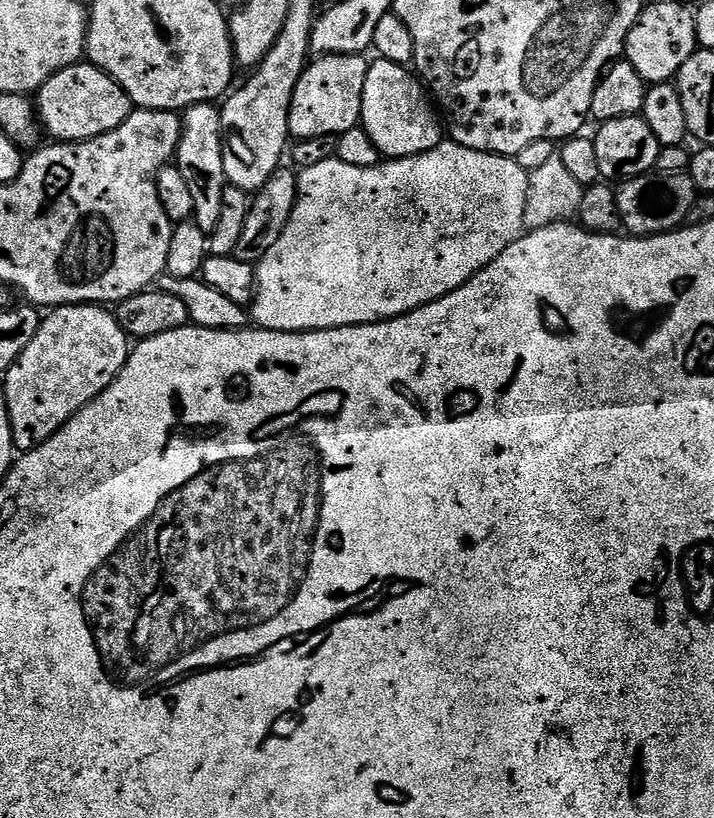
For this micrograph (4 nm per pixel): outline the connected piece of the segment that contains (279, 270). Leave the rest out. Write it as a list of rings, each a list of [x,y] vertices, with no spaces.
[[[441,142],[434,146],[432,150],[426,150],[425,153],[418,153],[416,156],[402,157],[400,159],[385,159],[378,166],[346,166],[346,162],[341,160],[327,160],[326,162],[318,162],[318,166],[310,166],[303,169],[298,176],[298,198],[294,202],[294,210],[290,214],[290,222],[286,222],[286,230],[282,230],[282,238],[278,238],[278,242],[274,242],[274,246],[270,246],[270,250],[266,250],[266,254],[262,257],[259,264],[255,265],[256,270],[256,298],[250,305],[250,316],[254,321],[255,327],[269,328],[275,332],[317,332],[318,330],[330,330],[331,328],[345,328],[346,326],[358,326],[359,324],[377,324],[379,320],[392,320],[396,316],[404,316],[408,312],[412,312],[416,308],[426,306],[430,302],[434,302],[438,298],[442,298],[446,294],[450,294],[454,290],[458,290],[458,286],[462,286],[474,274],[478,274],[486,266],[490,266],[490,262],[494,262],[494,258],[498,258],[498,254],[502,254],[502,250],[506,250],[511,244],[524,235],[523,214],[526,209],[526,190],[528,189],[529,169],[520,165],[519,159],[511,156],[496,156],[492,152],[479,152],[473,148],[467,148],[455,142]]]

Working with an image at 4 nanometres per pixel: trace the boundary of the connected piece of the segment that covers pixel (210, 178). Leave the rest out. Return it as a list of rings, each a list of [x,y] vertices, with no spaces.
[[[215,103],[195,104],[183,113],[180,126],[180,144],[176,148],[174,166],[182,170],[188,189],[194,197],[196,225],[211,234],[218,226],[222,214],[222,194],[226,187],[224,178],[224,131],[220,108]]]

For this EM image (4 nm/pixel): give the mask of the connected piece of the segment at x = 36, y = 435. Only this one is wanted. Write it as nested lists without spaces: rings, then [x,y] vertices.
[[[65,304],[63,308],[51,309],[51,311],[41,319],[38,334],[34,334],[34,342],[30,342],[30,346],[26,346],[26,350],[22,350],[18,362],[14,362],[14,366],[10,366],[10,370],[3,373],[2,376],[2,380],[4,380],[2,394],[6,398],[6,406],[8,407],[13,445],[15,445],[21,453],[25,453],[34,450],[39,444],[46,442],[54,434],[58,434],[58,430],[62,430],[62,426],[66,426],[66,422],[70,422],[70,418],[74,418],[74,414],[78,414],[78,410],[82,410],[90,401],[94,398],[98,398],[98,394],[102,394],[102,390],[106,390],[106,386],[110,386],[110,382],[114,382],[114,378],[118,378],[122,366],[128,361],[129,351],[130,337],[124,333],[115,315],[113,315],[107,307],[99,304]]]

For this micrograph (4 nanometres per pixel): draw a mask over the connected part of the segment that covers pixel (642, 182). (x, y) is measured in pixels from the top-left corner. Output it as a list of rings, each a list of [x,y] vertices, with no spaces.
[[[653,170],[646,176],[639,176],[633,180],[623,181],[616,188],[616,201],[618,202],[618,214],[625,233],[634,236],[660,236],[664,232],[675,232],[687,221],[690,214],[690,206],[694,206],[698,189],[691,175],[687,171],[659,172]]]

